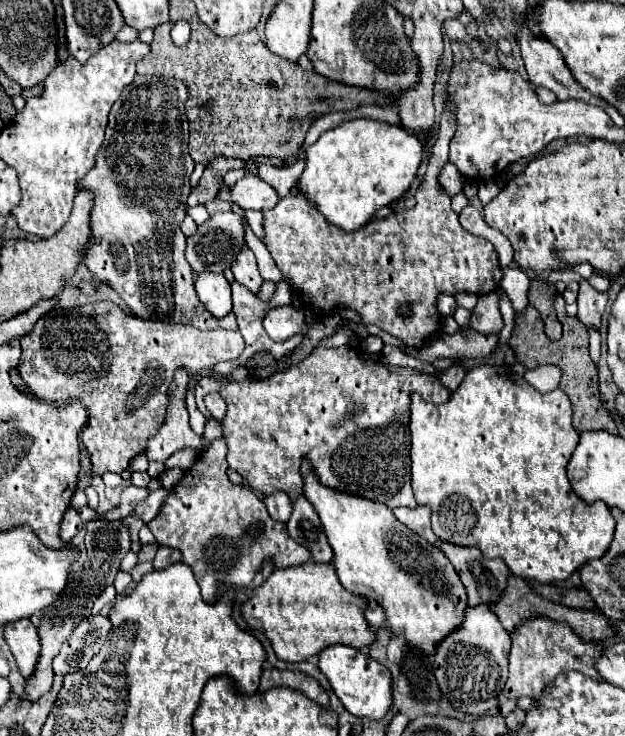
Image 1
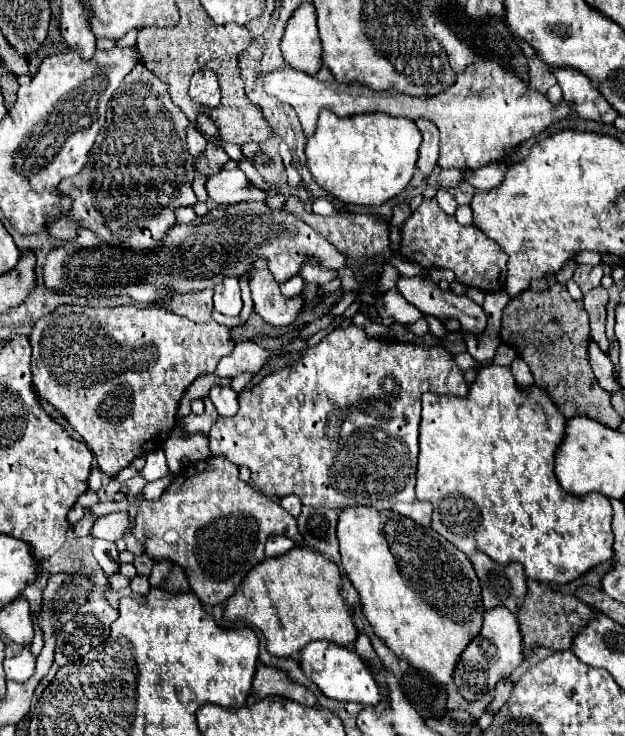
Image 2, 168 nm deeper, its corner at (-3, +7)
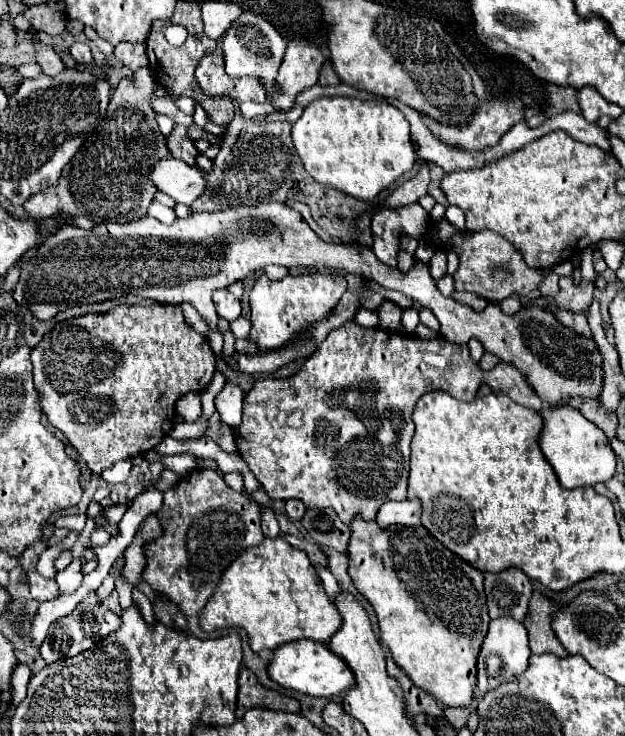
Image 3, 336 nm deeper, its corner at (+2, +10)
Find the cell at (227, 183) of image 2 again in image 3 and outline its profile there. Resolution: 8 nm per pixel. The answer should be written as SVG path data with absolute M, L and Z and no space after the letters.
M173 156L159 160L147 178L159 192L171 196L179 204L191 204L203 194L205 188L203 170Z

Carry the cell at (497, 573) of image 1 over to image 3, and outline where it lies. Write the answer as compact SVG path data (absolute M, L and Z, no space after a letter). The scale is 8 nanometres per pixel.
M509 568L499 574L485 574L485 594L491 618L511 616L523 622L531 592L529 576L517 568Z

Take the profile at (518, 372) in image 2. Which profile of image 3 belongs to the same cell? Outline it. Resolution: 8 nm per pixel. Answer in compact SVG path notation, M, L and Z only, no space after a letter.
M347 322L343 324L341 328L335 328L327 334L327 338L323 340L323 344L319 344L319 348L307 358L307 362L303 364L303 368L291 376L291 378L285 378L285 380L279 380L279 378L263 378L263 380L257 380L255 386L251 388L249 394L245 394L245 400L243 400L243 422L239 428L233 428L233 436L235 436L235 442L237 442L237 450L241 454L241 458L249 464L251 472L257 476L257 480L263 484L263 490L269 494L271 500L291 500L291 498L297 498L301 500L307 508L319 508L319 506L331 506L339 518L345 522L345 524L351 524L351 520L355 516L361 516L363 520L373 520L377 510L381 508L381 504L385 500L405 500L407 498L407 476L409 476L409 444L411 444L411 438L413 438L413 432L415 432L415 424L411 420L411 414L413 414L413 408L417 404L417 400L425 394L425 392L431 392L431 390L447 390L453 398L457 400L463 400L463 402L471 402L475 398L475 392L479 390L481 384L487 384L493 392L503 392L507 394L511 400L515 400L517 404L521 406L527 406L527 408L533 408L535 412L541 412L543 410L543 400L539 396L535 396L535 392L531 390L531 386L527 384L527 380L523 378L523 374L507 364L507 362L499 362L495 368L491 370L481 370L479 364L471 358L469 354L469 346L467 344L455 344L455 342L449 342L449 340L443 340L443 338L433 338L433 340L427 340L427 338L419 338L417 334L401 334L401 332L383 332L383 330L371 330L371 328L363 328L355 322Z

